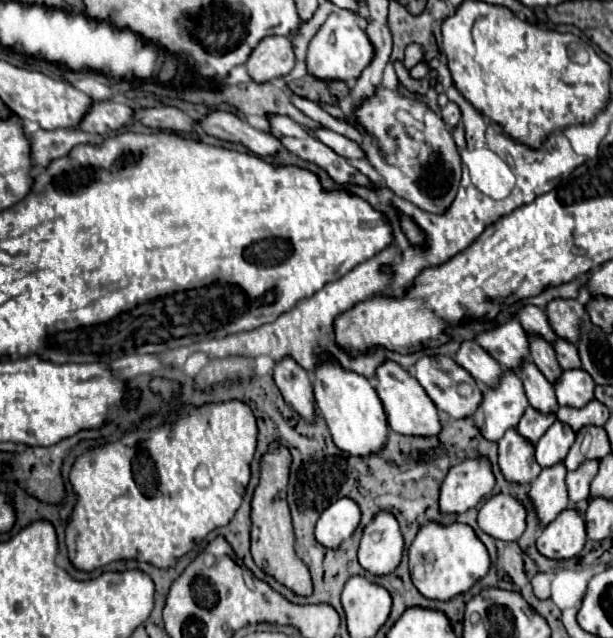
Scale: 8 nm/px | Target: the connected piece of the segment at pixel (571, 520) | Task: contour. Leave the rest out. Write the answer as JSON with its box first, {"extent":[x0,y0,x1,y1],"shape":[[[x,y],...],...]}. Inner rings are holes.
{"extent":[537,508,587,558],"shape":[[[565,508],[549,522],[537,538],[537,550],[547,558],[573,558],[583,550],[587,540],[585,518],[575,508]]]}

